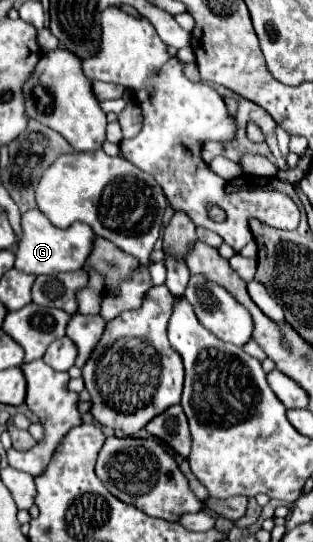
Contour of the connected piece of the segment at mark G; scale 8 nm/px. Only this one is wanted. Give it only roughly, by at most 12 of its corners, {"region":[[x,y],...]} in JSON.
{"region":[[22,216],[16,264],[24,274],[80,270],[94,232]]}

